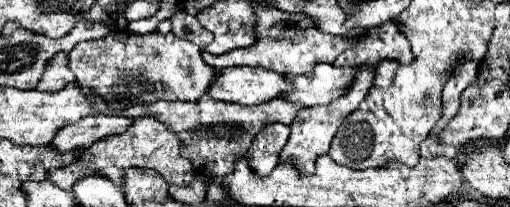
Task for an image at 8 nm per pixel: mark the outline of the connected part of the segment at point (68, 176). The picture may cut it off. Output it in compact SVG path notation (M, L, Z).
M138 117L134 119L134 125L126 133L112 135L94 143L92 147L82 151L82 157L76 163L50 171L48 179L60 189L72 189L76 179L82 179L84 175L100 173L100 175L108 175L108 179L112 179L114 183L118 183L118 187L122 187L124 171L128 167L140 167L140 169L158 171L170 185L188 187L198 173L194 171L192 161L180 153L180 147L182 147L180 139L166 125L162 125L152 117Z

